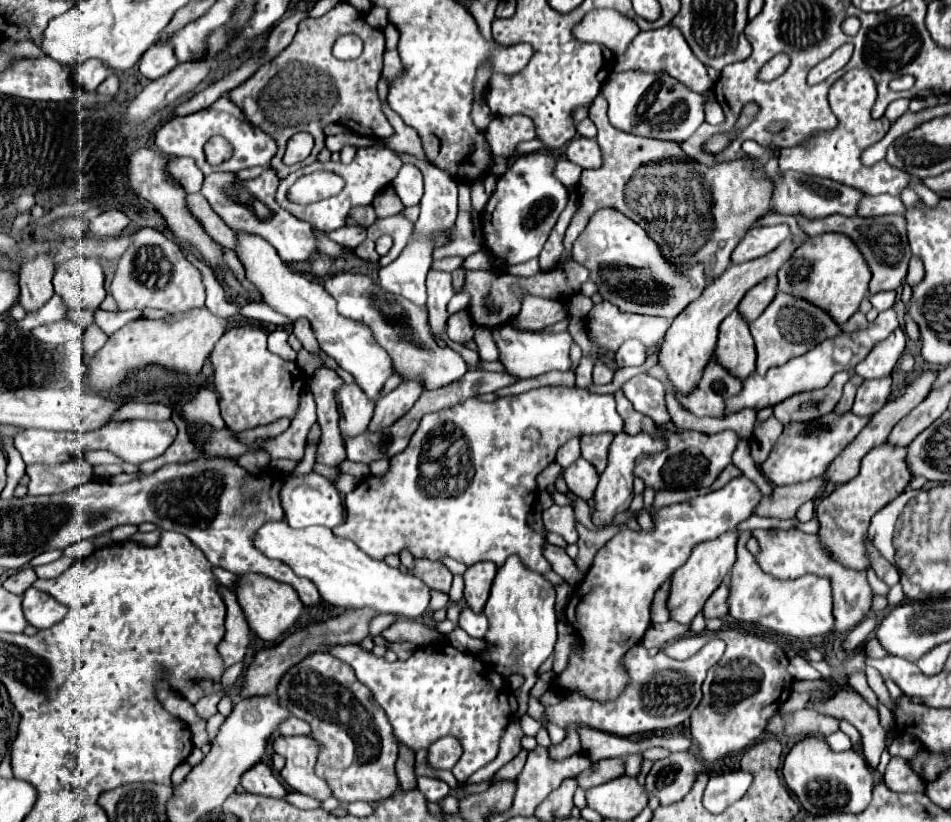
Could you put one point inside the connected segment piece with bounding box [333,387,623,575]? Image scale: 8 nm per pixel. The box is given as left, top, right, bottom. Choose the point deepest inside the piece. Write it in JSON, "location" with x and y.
{"location":[500,447]}

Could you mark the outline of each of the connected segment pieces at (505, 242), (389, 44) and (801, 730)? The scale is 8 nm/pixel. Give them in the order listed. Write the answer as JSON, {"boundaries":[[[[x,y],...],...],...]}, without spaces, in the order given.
{"boundaries":[[[[529,153],[517,157],[505,175],[499,177],[497,189],[489,197],[481,219],[481,233],[485,249],[501,257],[507,265],[525,263],[529,259],[539,257],[557,217],[567,205],[567,189],[565,185],[551,175],[555,165],[555,157],[549,153]]],[[[387,25],[387,27],[383,29],[383,35],[385,35],[385,47],[387,47],[387,51],[397,49],[397,41],[399,41],[397,29],[395,29],[393,25]]],[[[801,709],[785,715],[777,713],[769,721],[767,731],[773,735],[787,735],[787,737],[805,737],[805,735],[827,737],[839,731],[839,719],[823,713],[815,713],[813,709]]]]}

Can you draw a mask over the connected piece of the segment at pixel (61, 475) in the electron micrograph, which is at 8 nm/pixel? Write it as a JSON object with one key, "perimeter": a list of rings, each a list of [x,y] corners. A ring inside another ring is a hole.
{"perimeter":[[[71,461],[55,467],[33,465],[27,467],[27,475],[31,477],[27,485],[29,495],[53,495],[87,483],[93,475],[93,467],[85,461]]]}

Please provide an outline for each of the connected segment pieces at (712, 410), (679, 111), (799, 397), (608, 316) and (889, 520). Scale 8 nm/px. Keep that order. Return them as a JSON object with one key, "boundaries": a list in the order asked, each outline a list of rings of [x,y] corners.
{"boundaries":[[[[711,359],[699,387],[687,397],[681,397],[677,393],[675,397],[697,417],[723,417],[725,401],[739,393],[739,385],[739,379],[731,377],[727,369],[723,369],[715,359]]],[[[613,73],[603,85],[603,93],[609,101],[611,125],[631,135],[683,143],[705,121],[703,97],[683,89],[683,85],[679,85],[679,81],[671,81],[667,73],[655,73],[655,77],[647,73]]],[[[843,371],[837,373],[831,379],[831,385],[811,391],[811,393],[797,393],[789,397],[787,401],[775,405],[775,417],[781,423],[787,421],[813,421],[815,417],[821,417],[823,413],[829,413],[835,409],[843,395],[843,385],[849,381],[851,373]]],[[[601,301],[599,305],[593,305],[591,313],[585,317],[585,327],[589,337],[595,341],[595,345],[607,353],[615,353],[623,341],[627,339],[637,339],[641,341],[647,349],[655,347],[663,341],[667,329],[669,329],[669,321],[661,319],[661,317],[647,317],[647,315],[635,315],[635,313],[621,313],[621,309],[617,305],[611,305],[609,301]]],[[[904,491],[893,499],[891,503],[887,503],[883,509],[879,509],[873,519],[871,519],[871,525],[869,525],[869,539],[871,543],[879,549],[879,553],[889,561],[889,563],[895,563],[893,555],[895,555],[895,549],[893,549],[893,532],[895,529],[895,523],[897,517],[901,515],[903,507],[907,505],[907,501],[917,495],[915,491]]]]}

